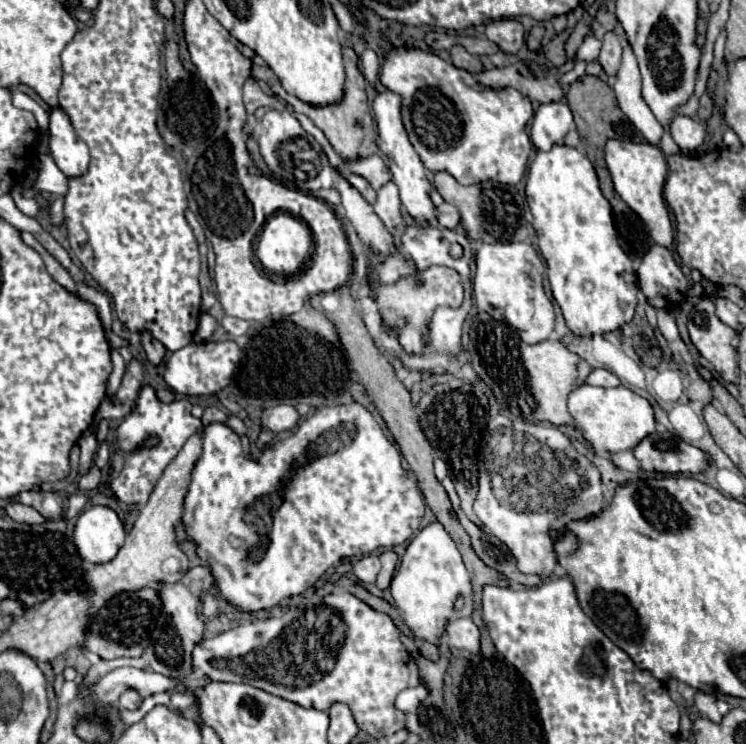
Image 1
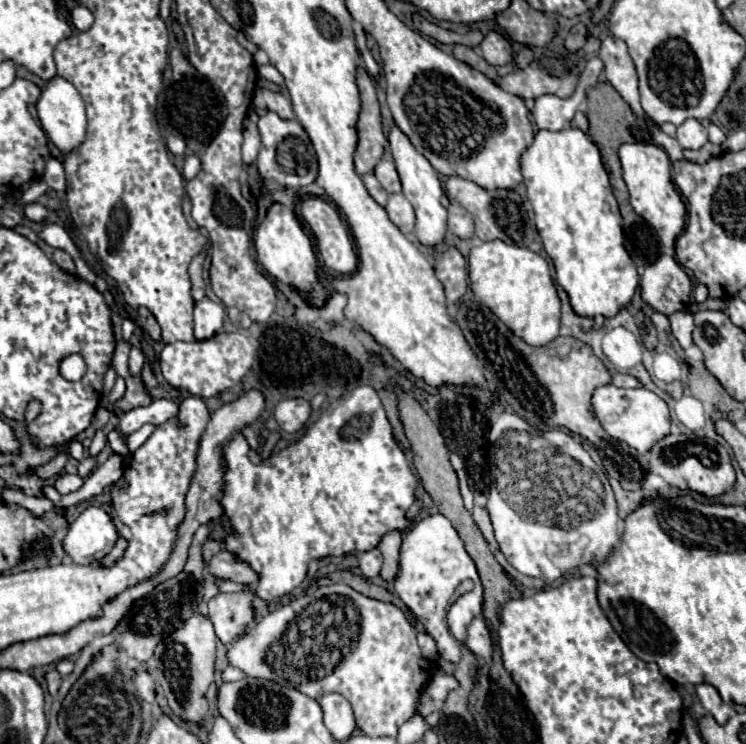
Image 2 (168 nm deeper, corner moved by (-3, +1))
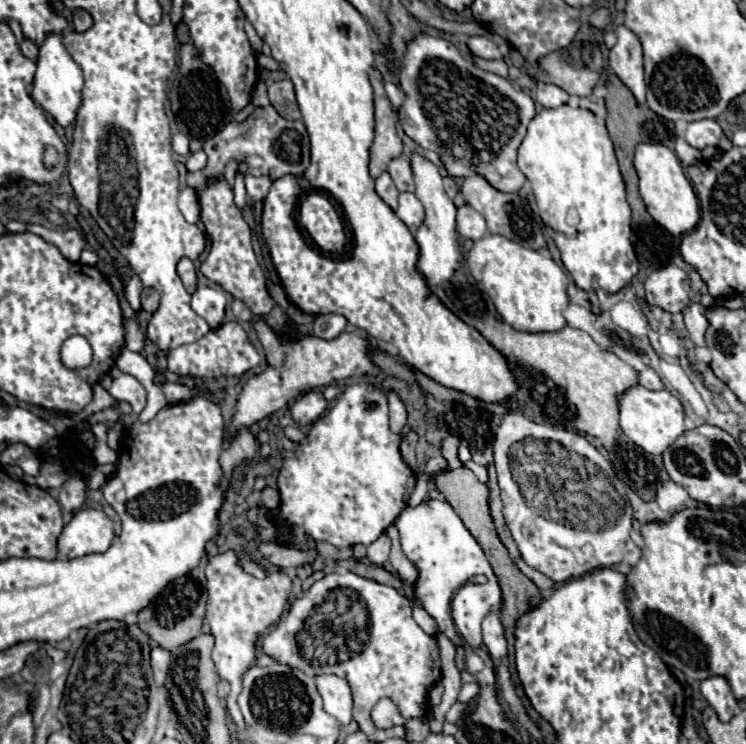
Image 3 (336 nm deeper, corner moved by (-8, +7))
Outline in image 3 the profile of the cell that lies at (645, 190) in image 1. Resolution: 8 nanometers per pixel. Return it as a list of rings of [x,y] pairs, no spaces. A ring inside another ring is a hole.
[[[639,144],[635,150],[635,170],[639,174],[639,192],[647,206],[647,212],[657,224],[669,230],[673,236],[683,236],[699,222],[699,200],[691,182],[683,174],[683,166],[673,150],[663,144]]]

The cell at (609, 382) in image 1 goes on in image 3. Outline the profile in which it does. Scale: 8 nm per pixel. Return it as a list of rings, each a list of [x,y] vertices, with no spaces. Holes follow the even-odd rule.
[[[647,368],[647,370],[639,372],[639,384],[649,388],[649,390],[665,390],[665,384],[661,382],[659,374],[653,368]]]

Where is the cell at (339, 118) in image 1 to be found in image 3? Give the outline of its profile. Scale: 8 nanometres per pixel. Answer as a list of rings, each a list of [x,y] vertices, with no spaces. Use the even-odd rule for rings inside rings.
[[[371,70],[369,74],[373,92],[375,92],[375,140],[371,146],[371,162],[369,172],[371,178],[377,178],[387,170],[393,158],[399,158],[403,152],[403,142],[397,136],[397,116],[389,104],[389,98],[383,90],[383,76],[379,70]]]

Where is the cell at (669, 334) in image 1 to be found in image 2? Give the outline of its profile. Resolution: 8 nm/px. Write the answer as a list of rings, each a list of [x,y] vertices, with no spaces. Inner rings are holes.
[[[680,310],[680,312],[670,314],[668,320],[670,320],[670,328],[672,328],[674,338],[680,342],[682,348],[688,348],[692,344],[692,330],[694,330],[692,314],[686,310]]]

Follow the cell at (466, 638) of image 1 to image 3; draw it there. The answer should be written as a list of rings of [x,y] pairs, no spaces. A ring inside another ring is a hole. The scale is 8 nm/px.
[[[489,614],[483,620],[483,644],[489,650],[491,658],[505,658],[507,656],[505,628],[499,620],[499,614]]]

